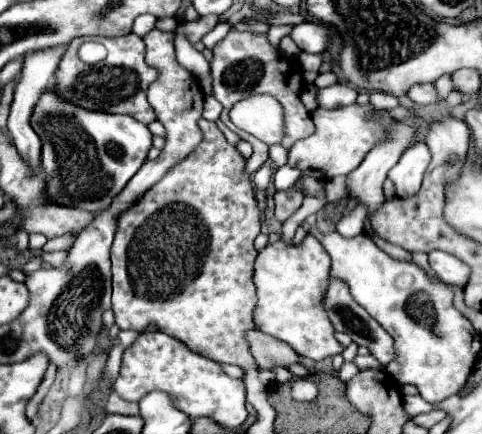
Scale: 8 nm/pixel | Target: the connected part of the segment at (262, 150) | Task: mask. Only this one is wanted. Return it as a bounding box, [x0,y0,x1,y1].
[244,134,268,174]

